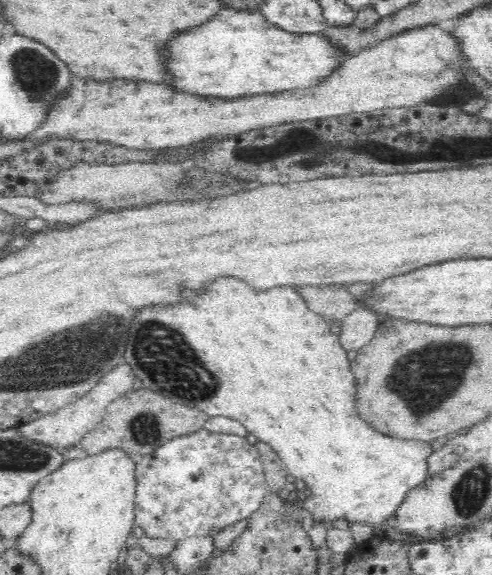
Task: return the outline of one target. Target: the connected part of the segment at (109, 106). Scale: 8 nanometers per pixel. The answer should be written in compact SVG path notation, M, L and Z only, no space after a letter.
M426 25L418 27L416 30L408 30L408 32L402 32L392 38L384 40L382 43L378 43L374 47L368 48L358 55L345 58L341 66L334 70L330 77L320 80L316 86L308 86L308 88L294 88L294 90L284 90L284 92L274 92L273 94L258 94L250 97L236 98L232 100L224 100L222 98L198 98L195 96L188 96L188 94L181 94L181 92L170 90L170 86L166 84L152 84L152 82L130 82L130 80L96 80L95 78L78 78L72 76L70 78L70 86L67 90L55 101L55 104L48 110L46 114L46 120L30 134L26 134L24 138L18 138L22 142L32 142L32 140L42 140L42 138L52 139L70 139L77 141L98 141L108 142L112 145L120 145L129 149L136 150L155 150L160 151L164 148L176 148L176 146L190 146L190 144L198 144L198 142L204 142L204 140L212 140L212 138L228 138L234 136L234 134L240 134L240 132L248 132L248 130L266 128L268 126L276 126L276 124L288 124L289 122L302 122L308 120L318 120L324 118L332 118L336 116L344 116L352 113L370 113L376 110L384 108L401 108L401 107L414 107L420 104L432 102L432 98L442 90L448 90L448 88L454 88L458 86L460 82L465 82L467 79L465 74L461 71L464 64L463 55L461 54L460 48L458 47L457 41L454 36L451 36L449 30L442 29L441 25Z

